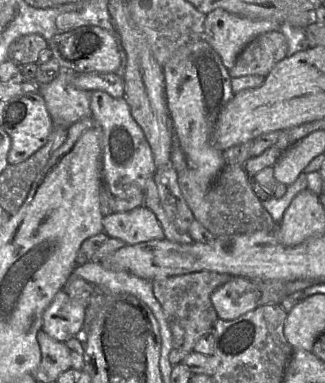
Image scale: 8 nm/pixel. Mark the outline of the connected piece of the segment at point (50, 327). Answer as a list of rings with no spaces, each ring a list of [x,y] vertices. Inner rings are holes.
[[[62,289],[44,311],[41,330],[57,341],[66,342],[81,332],[85,310],[86,306],[72,300]]]

